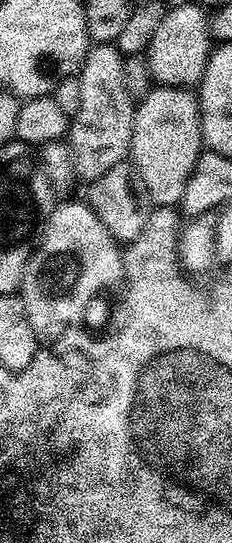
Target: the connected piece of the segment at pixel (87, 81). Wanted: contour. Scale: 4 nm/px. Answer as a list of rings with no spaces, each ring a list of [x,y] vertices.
[[[95,43],[88,48],[83,68],[77,74],[81,87],[80,107],[70,118],[65,140],[71,147],[75,175],[80,182],[96,181],[109,167],[128,160],[136,102],[125,87],[123,59],[114,44]]]

